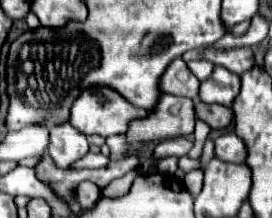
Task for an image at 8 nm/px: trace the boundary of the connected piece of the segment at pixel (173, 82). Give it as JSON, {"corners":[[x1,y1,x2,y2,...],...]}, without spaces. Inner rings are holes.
{"corners":[[176,58,160,78,160,86,162,86,162,92,166,94,194,98,198,96,200,82,198,78,194,78,194,74,190,74,190,68,186,66,186,62,182,58]]}

